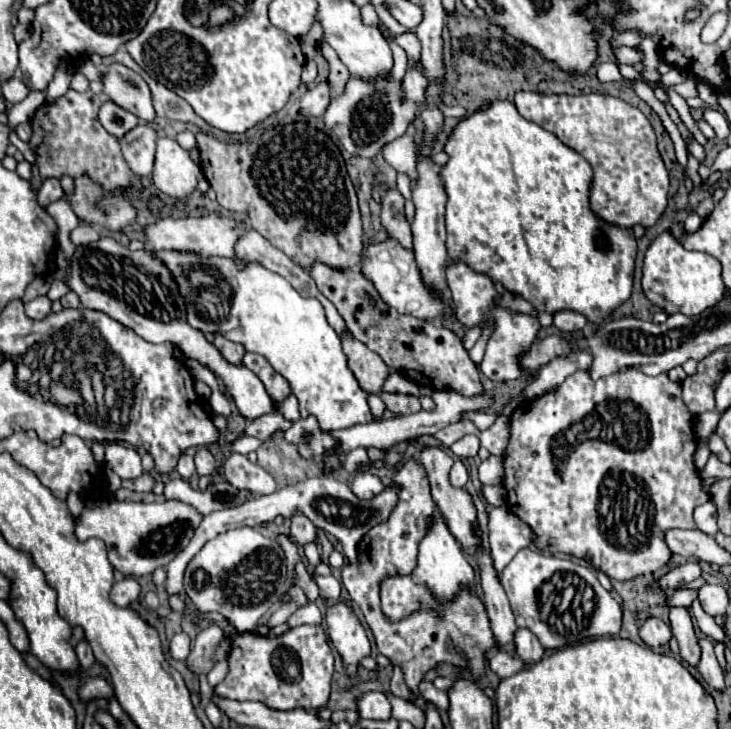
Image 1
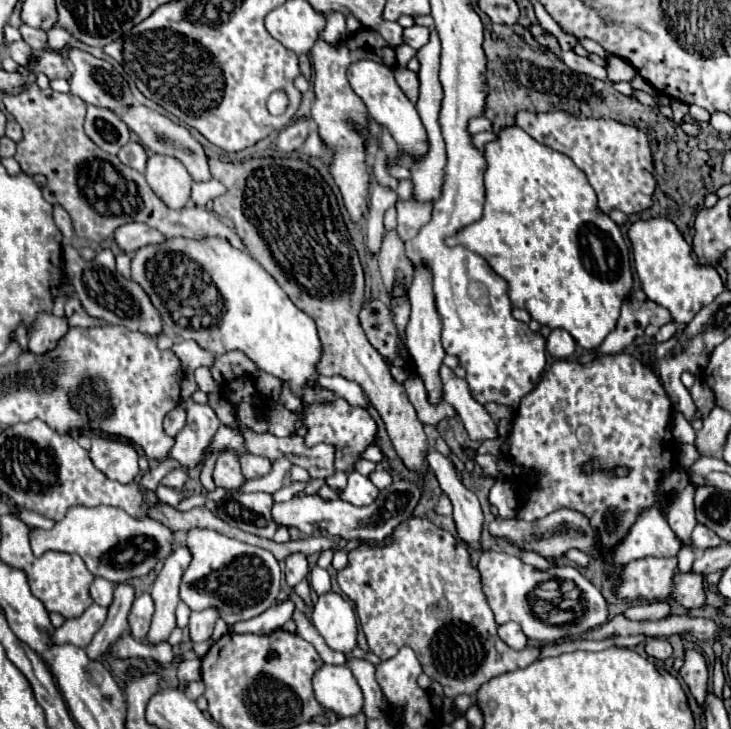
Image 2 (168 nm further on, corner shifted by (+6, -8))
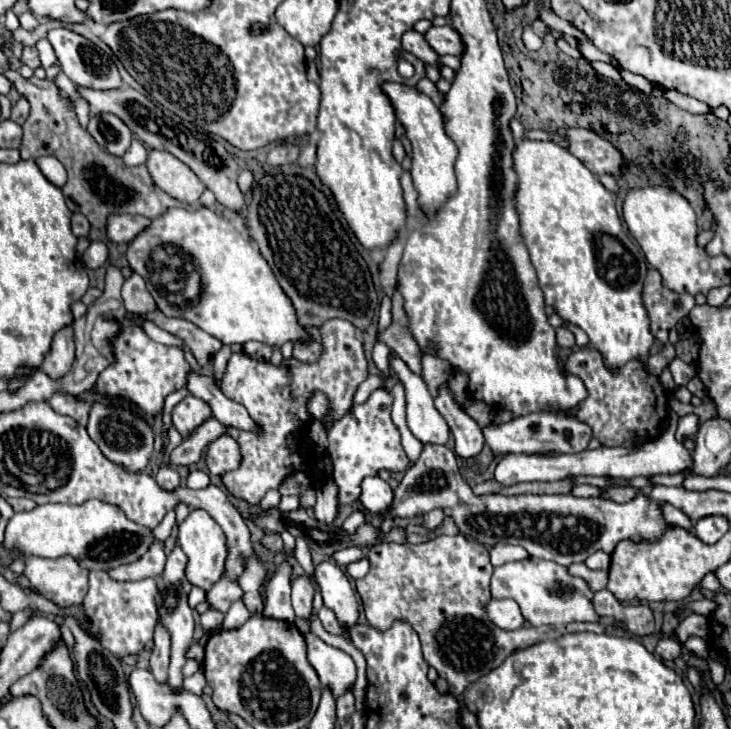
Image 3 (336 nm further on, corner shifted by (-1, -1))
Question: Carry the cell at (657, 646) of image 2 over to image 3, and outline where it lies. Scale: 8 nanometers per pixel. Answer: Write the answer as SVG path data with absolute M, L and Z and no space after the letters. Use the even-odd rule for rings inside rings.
M661 638L657 642L657 648L655 652L663 658L663 660L675 660L679 654L681 654L681 644L673 638Z

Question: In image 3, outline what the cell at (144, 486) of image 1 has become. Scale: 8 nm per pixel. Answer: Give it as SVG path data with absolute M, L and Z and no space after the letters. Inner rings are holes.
M209 418L187 440L183 440L181 446L171 452L169 466L189 466L199 462L203 452L207 450L207 444L211 444L211 440L217 440L223 434L227 434L227 426L215 418Z

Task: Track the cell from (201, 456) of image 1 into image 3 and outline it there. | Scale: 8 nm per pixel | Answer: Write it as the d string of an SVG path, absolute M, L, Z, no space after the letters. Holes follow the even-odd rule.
M195 396L183 398L173 408L173 424L183 438L191 436L191 432L195 432L195 428L199 428L199 424L207 422L209 418L211 418L211 408L207 408L207 402Z

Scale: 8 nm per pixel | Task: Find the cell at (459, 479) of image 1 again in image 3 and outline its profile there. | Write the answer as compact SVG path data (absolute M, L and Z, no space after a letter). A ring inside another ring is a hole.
M435 508L435 510L427 512L427 514L423 514L423 526L429 528L429 530L435 530L443 522L443 518L445 518L443 508Z

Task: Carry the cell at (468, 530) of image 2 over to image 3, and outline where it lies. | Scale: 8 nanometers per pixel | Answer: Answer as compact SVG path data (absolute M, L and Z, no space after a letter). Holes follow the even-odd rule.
M401 358L391 360L397 378L405 386L407 396L407 426L421 444L447 444L449 426L443 416L433 406L433 396L429 394L425 382L415 376Z

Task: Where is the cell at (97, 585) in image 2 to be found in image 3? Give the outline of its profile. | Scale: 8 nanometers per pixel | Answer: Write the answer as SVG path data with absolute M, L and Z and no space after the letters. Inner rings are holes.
M107 572L89 574L89 592L83 602L85 620L89 630L99 636L101 644L115 656L139 654L147 640L153 638L155 628L155 580L145 578L141 582L117 582Z

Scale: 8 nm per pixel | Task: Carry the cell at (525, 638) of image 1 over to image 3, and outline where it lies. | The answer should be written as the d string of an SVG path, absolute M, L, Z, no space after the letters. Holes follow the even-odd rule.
M491 600L487 606L489 618L495 626L503 630L519 630L525 626L525 620L519 612L519 606L513 600Z

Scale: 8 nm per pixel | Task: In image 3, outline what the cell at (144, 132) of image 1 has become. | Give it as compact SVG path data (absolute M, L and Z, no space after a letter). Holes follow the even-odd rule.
M133 140L129 150L123 154L123 162L127 166L139 166L139 164L145 164L145 160L147 160L147 148L143 146L143 142Z

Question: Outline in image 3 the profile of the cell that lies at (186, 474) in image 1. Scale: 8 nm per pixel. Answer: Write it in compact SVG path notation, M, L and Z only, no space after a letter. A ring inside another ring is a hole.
M159 468L155 480L159 482L159 486L171 490L171 488L175 488L179 484L179 472L175 468Z

